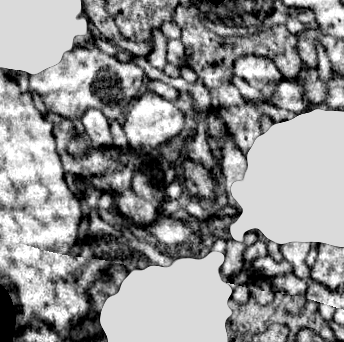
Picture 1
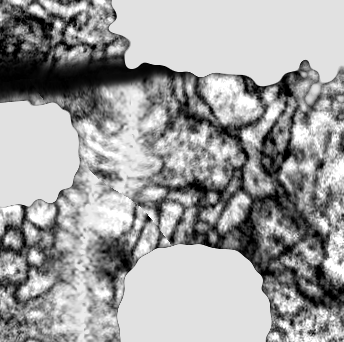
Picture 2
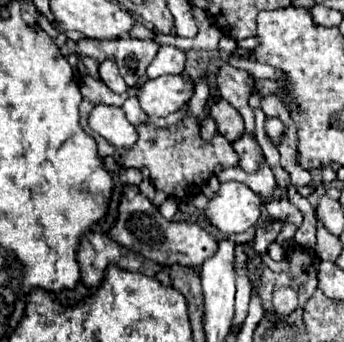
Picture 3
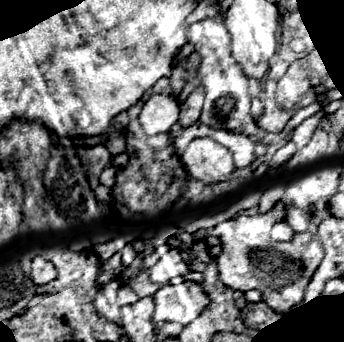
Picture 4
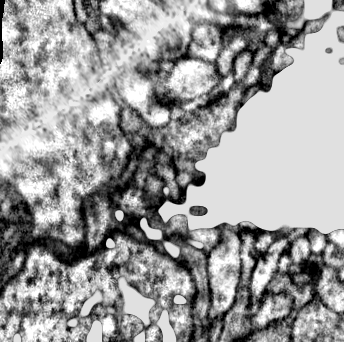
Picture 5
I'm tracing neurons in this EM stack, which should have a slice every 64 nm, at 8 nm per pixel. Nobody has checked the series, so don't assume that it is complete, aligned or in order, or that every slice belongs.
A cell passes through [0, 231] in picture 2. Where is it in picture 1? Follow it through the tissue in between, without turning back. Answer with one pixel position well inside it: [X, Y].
[336, 256]

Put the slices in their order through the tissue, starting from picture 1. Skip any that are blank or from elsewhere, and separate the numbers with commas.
1, 4, 3, 5, 2

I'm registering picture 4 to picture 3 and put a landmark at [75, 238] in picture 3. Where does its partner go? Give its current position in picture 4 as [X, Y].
[31, 103]

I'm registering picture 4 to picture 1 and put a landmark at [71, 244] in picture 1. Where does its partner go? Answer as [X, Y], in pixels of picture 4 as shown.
[65, 141]

